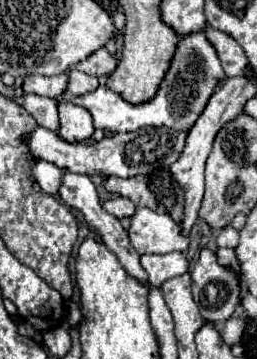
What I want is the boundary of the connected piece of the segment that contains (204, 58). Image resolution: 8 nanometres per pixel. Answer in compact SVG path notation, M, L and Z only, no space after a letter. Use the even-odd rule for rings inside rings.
M195 31L179 39L171 65L153 99L133 105L125 101L119 93L107 87L99 87L83 97L73 97L65 91L61 97L57 97L57 101L73 101L85 107L91 113L97 129L113 129L117 133L125 133L143 127L171 127L175 131L189 131L195 125L195 119L199 119L199 115L203 113L203 107L207 107L207 99L211 99L211 95L223 79L225 73L215 47L205 37L205 31Z

